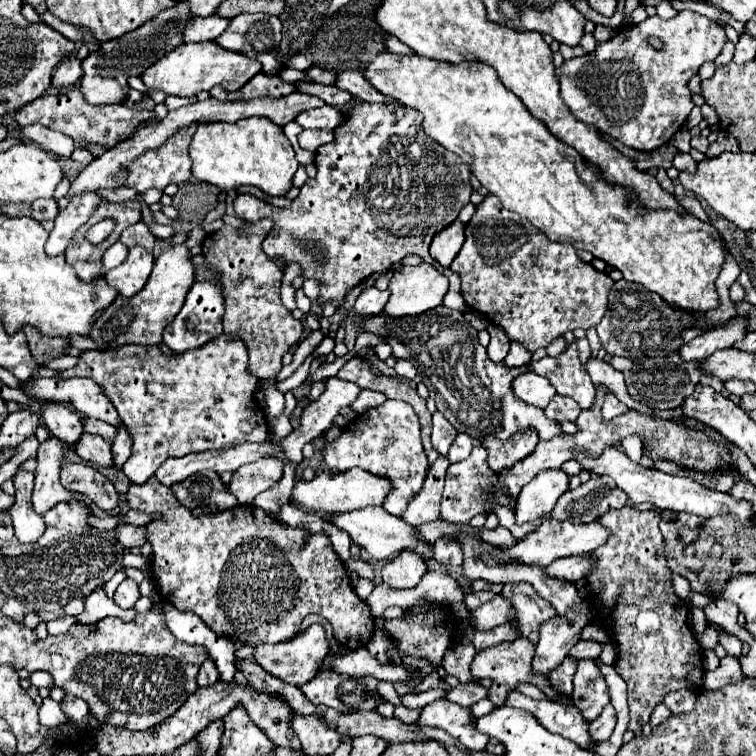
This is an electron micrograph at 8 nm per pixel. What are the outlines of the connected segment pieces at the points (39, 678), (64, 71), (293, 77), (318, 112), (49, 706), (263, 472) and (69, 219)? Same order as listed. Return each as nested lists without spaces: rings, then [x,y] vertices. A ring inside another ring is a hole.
[[[34,672],[34,674],[30,676],[30,682],[32,682],[36,688],[48,688],[48,686],[54,684],[54,680],[52,680],[52,676],[48,676],[48,672]]]
[[[68,56],[56,68],[52,84],[54,86],[72,86],[80,80],[80,76],[82,76],[82,60],[76,56]]]
[[[286,68],[282,69],[279,74],[279,78],[289,83],[295,83],[297,81],[311,82],[311,80],[304,74],[303,71],[296,69]]]
[[[324,104],[322,108],[312,108],[312,110],[300,112],[300,116],[296,116],[296,122],[302,128],[326,128],[326,130],[334,130],[342,122],[342,110]]]
[[[50,696],[42,700],[40,704],[40,724],[44,724],[46,728],[56,728],[62,726],[66,722],[66,716],[60,708],[60,702],[52,700]]]
[[[264,456],[252,464],[244,464],[232,474],[228,490],[240,500],[240,504],[252,504],[252,498],[270,488],[282,476],[282,460]]]
[[[84,192],[80,196],[74,196],[70,204],[60,210],[60,214],[54,220],[54,228],[50,232],[50,238],[46,242],[46,254],[48,256],[58,256],[64,254],[68,242],[76,234],[76,230],[88,222],[92,212],[98,208],[100,196],[96,192]]]

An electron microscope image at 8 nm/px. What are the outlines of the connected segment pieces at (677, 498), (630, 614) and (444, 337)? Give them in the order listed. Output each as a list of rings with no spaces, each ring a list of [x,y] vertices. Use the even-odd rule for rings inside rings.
[[[614,446],[612,448],[604,448],[604,452],[600,456],[588,456],[586,452],[574,452],[574,460],[580,462],[586,470],[598,474],[598,476],[610,476],[618,488],[622,488],[628,498],[634,502],[634,504],[640,504],[640,502],[650,502],[650,504],[656,504],[660,508],[666,508],[666,510],[674,510],[674,512],[688,512],[688,514],[696,514],[696,516],[736,516],[740,520],[750,520],[750,512],[752,510],[752,502],[748,500],[736,500],[732,494],[728,492],[718,492],[718,490],[712,490],[712,488],[706,488],[690,478],[682,478],[682,476],[672,476],[672,474],[666,474],[666,472],[660,472],[656,468],[644,468],[636,462],[632,462],[626,454],[618,452]]]
[[[624,506],[620,510],[606,512],[596,520],[604,524],[610,532],[608,540],[592,552],[596,556],[596,568],[588,574],[588,588],[592,590],[594,602],[598,604],[600,614],[608,614],[610,622],[608,632],[618,648],[616,672],[628,684],[628,706],[630,706],[630,724],[628,730],[638,734],[644,724],[648,724],[650,714],[656,704],[664,700],[664,696],[672,690],[694,690],[700,692],[704,686],[704,664],[702,664],[702,648],[690,632],[688,616],[690,606],[686,600],[678,598],[672,588],[672,570],[666,562],[666,542],[658,528],[660,514],[656,512],[640,512],[632,506]]]
[[[436,306],[434,310],[428,310],[420,316],[406,316],[406,318],[388,318],[384,312],[376,314],[376,316],[368,316],[364,318],[364,330],[370,330],[374,334],[386,336],[386,342],[392,346],[392,354],[396,358],[408,360],[408,346],[414,354],[418,362],[414,362],[414,366],[418,366],[418,372],[422,374],[422,382],[428,386],[430,390],[430,398],[436,402],[438,410],[444,414],[444,418],[456,428],[456,432],[464,432],[470,434],[476,440],[484,440],[486,436],[496,436],[498,440],[508,440],[510,436],[514,436],[516,432],[522,430],[536,430],[540,440],[552,440],[556,436],[564,436],[560,422],[556,420],[548,420],[544,416],[542,408],[524,404],[522,400],[518,400],[512,392],[510,392],[510,382],[518,376],[528,372],[528,368],[506,368],[504,364],[496,364],[488,358],[486,348],[480,346],[476,330],[464,320],[460,310],[450,310],[446,306]]]

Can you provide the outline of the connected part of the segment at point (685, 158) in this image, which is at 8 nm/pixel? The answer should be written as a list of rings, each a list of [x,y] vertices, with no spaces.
[[[680,152],[680,154],[674,156],[674,168],[678,168],[678,170],[686,170],[686,172],[692,174],[692,172],[696,170],[696,160],[694,160],[690,154]]]

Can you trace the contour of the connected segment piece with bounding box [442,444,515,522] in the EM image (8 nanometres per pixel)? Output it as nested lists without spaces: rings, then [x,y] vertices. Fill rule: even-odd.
[[[482,444],[474,446],[468,460],[456,462],[448,466],[446,472],[446,488],[442,494],[442,518],[448,522],[470,522],[476,514],[490,514],[494,508],[488,508],[486,502],[504,504],[515,508],[515,500],[512,500],[507,493],[490,492],[490,486],[496,484],[496,474],[487,464],[487,451]]]

